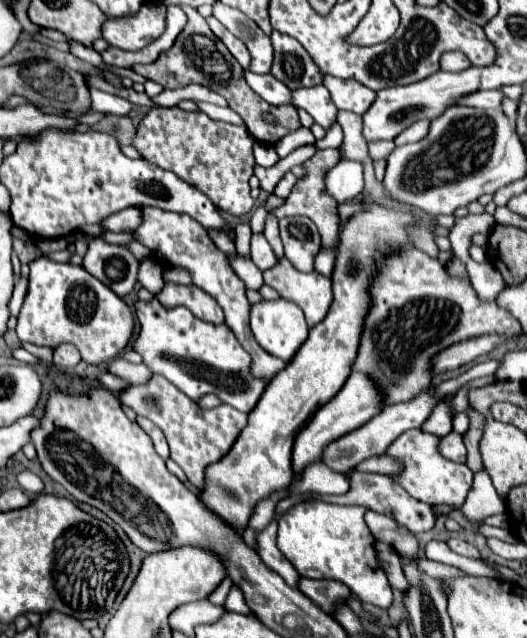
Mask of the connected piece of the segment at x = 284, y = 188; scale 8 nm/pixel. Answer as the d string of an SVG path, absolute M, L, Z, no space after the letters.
M288 172L280 182L278 182L278 186L276 186L276 190L274 190L274 194L276 196L288 196L290 194L290 190L292 190L292 186L296 184L296 176L292 174L292 172Z

